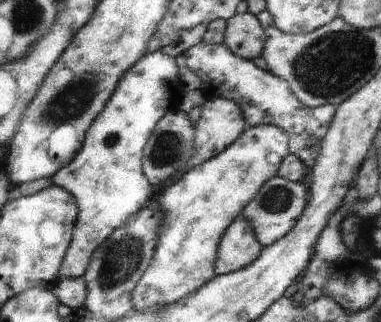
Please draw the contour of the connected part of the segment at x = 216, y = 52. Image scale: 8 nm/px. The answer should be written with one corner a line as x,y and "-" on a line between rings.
201,41
199,44
196,44
195,46
192,46
191,48
188,48
182,56
186,59
185,64
188,65
200,78
202,82
201,91
204,94
204,96
207,99
217,98
221,97
227,100
232,100
235,104
238,104
240,106
240,110
242,110
242,115
244,116
245,122
249,124
250,126
262,126
262,125
272,125
276,126
277,128
280,128
282,132
288,136
288,150
289,153
294,154
307,168
310,173
310,168
314,166
314,162
316,161
316,158
318,158
318,152
320,152
320,144
322,143
322,138
324,138
324,134
328,132
328,128
330,127
330,122
332,122
332,118
334,117
334,114
336,113
337,106
332,105
321,105
316,108
310,108
308,106
304,106
302,102
298,101
296,99
296,96
292,94
292,90
288,88
288,84
282,80
282,78
278,78
268,71
261,70
258,68
258,66
255,66
252,61
248,61
245,59
242,59
241,57
238,57
237,55
234,55
223,43
222,44
209,44

